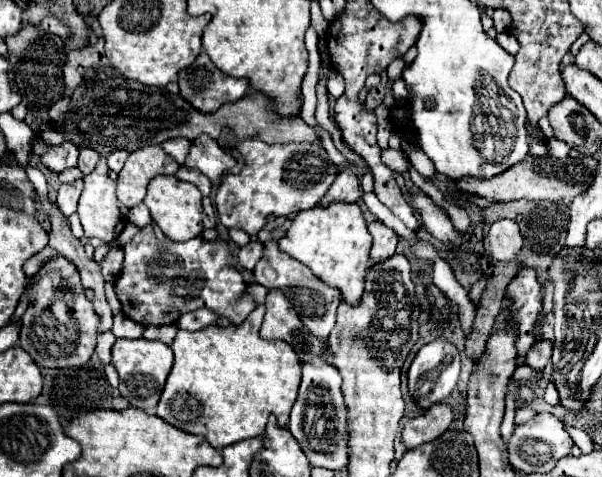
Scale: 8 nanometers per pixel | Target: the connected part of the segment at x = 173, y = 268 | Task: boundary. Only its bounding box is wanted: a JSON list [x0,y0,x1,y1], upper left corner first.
[114,237,256,327]

